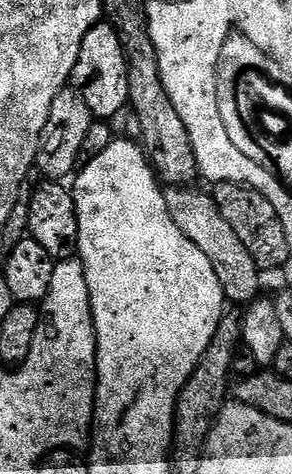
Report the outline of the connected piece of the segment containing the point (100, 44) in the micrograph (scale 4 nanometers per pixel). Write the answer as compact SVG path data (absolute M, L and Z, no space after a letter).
M100 21L95 27L88 29L88 37L84 37L80 45L80 57L70 75L70 83L82 94L82 103L94 114L95 120L114 121L122 110L127 110L130 90L126 54L122 48L121 35L108 21Z

